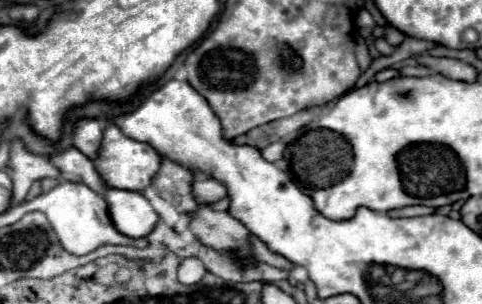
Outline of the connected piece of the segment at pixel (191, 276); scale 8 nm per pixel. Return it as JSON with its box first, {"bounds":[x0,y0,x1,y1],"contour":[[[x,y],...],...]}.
{"bounds":[177,257,207,285],"contour":[[[195,257],[183,259],[181,265],[179,265],[179,269],[177,269],[177,277],[179,277],[179,281],[183,285],[195,285],[195,283],[199,283],[205,273],[207,273],[205,265],[199,259],[195,259]]]}

